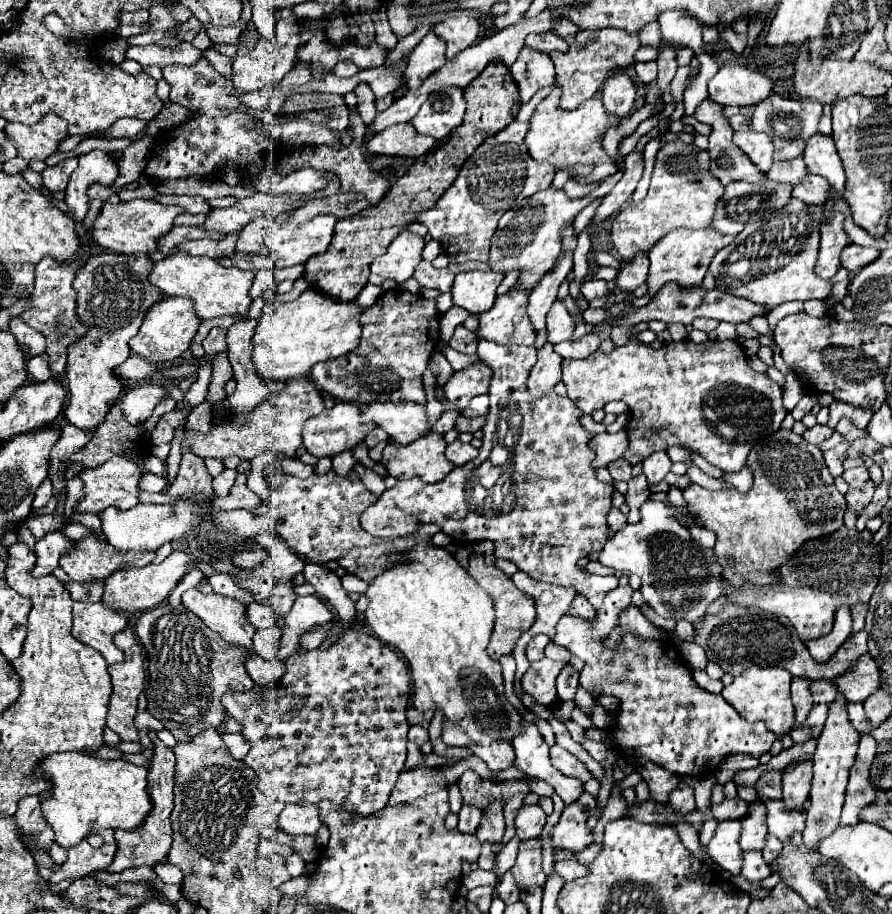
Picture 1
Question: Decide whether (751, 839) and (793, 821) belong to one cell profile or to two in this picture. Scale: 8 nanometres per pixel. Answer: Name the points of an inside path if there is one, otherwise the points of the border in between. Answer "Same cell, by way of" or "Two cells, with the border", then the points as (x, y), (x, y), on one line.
Two cells, with the border (760, 799), (761, 803), (765, 804), (767, 810), (767, 825), (769, 835)

